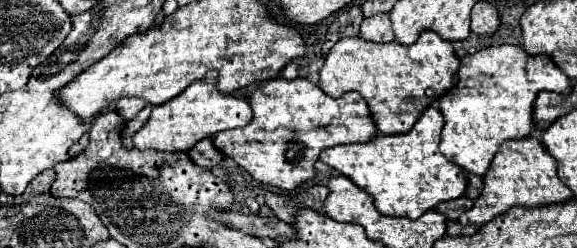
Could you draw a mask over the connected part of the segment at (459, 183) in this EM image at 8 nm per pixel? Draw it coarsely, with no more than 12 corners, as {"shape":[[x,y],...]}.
{"shape":[[427,107],[407,135],[327,147],[319,159],[379,213],[417,219],[465,193]]}

